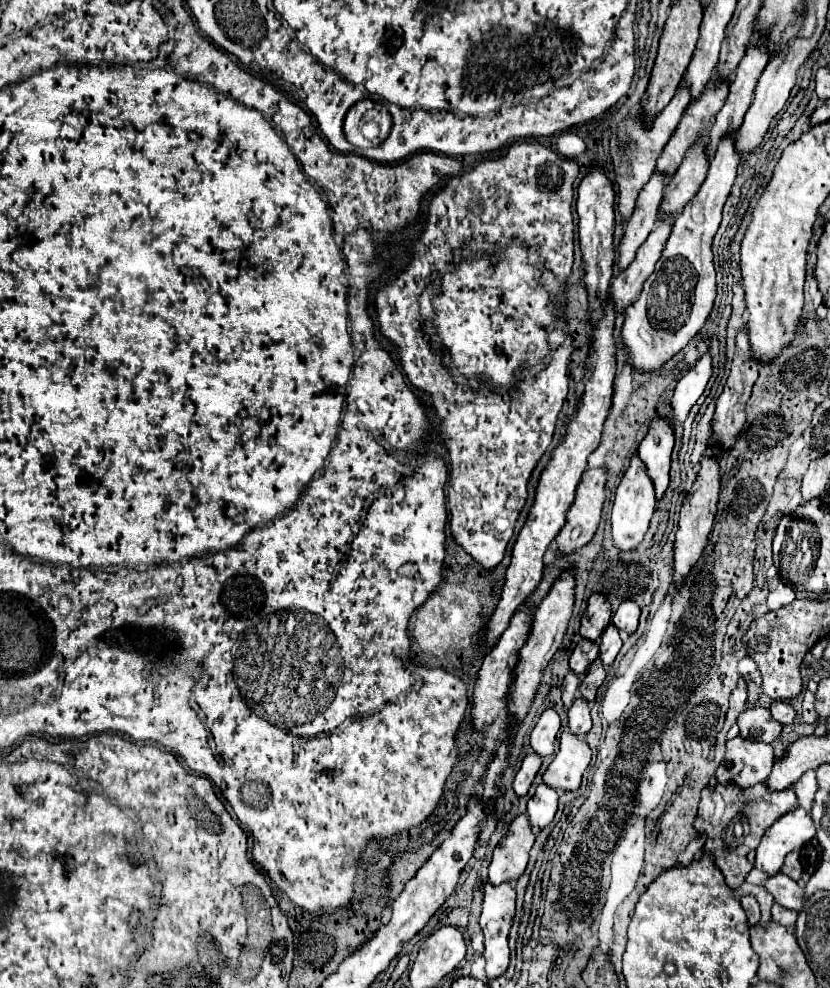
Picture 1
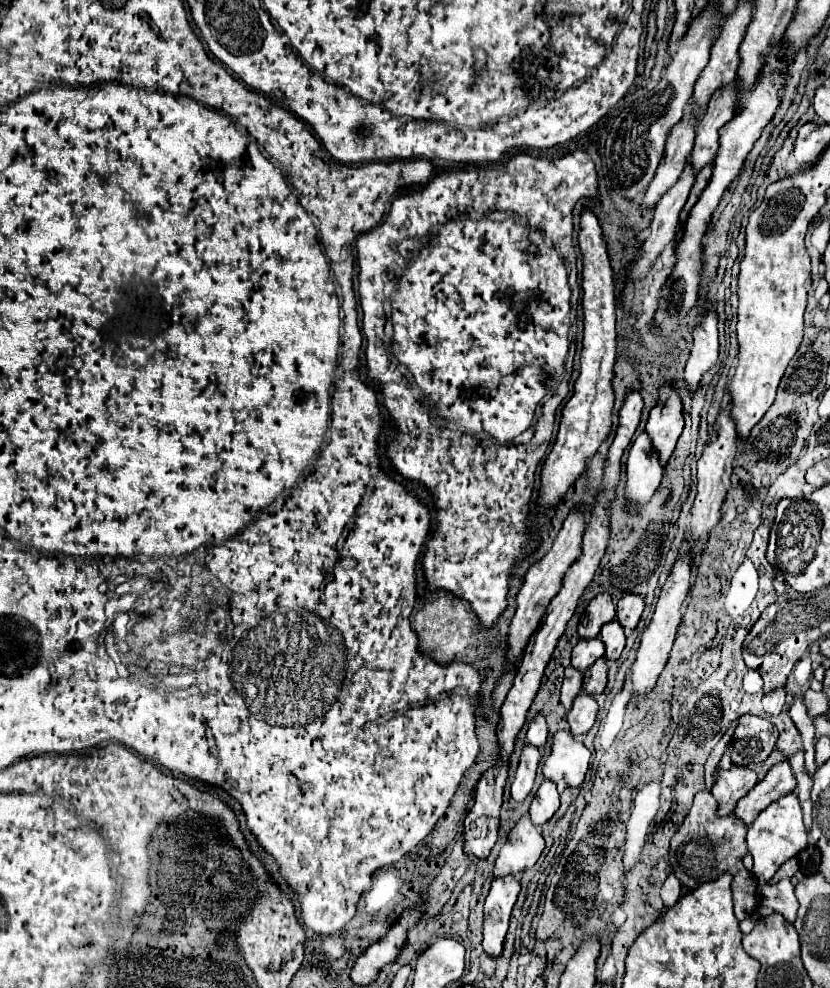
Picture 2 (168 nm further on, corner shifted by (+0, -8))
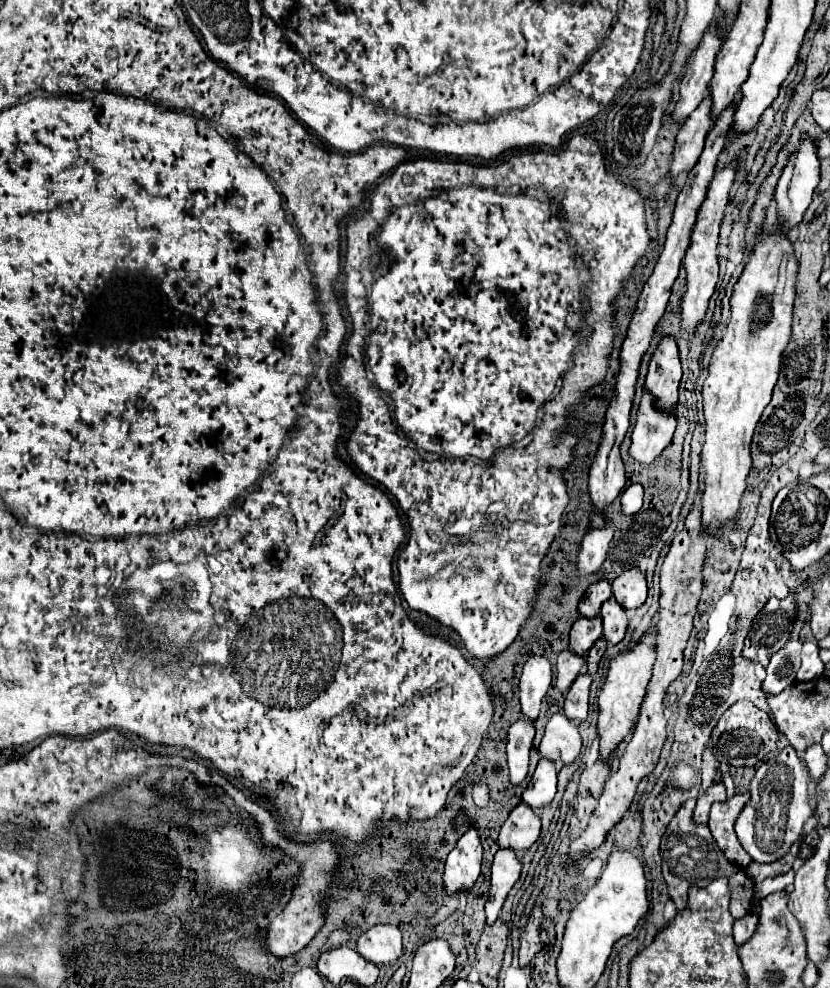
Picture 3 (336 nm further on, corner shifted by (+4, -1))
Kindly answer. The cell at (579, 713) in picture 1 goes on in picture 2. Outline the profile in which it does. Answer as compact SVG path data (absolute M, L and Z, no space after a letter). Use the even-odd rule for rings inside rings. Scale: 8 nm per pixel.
M579 692L571 710L569 710L569 728L575 736L583 736L591 730L591 726L595 724L595 716L597 716L597 702L593 696Z

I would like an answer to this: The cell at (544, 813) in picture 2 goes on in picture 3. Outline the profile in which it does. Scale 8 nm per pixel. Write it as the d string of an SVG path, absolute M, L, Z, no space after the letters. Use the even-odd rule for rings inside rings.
M541 759L531 783L527 785L523 793L523 801L531 809L541 809L553 801L557 793L557 771L553 763L547 763L547 759Z

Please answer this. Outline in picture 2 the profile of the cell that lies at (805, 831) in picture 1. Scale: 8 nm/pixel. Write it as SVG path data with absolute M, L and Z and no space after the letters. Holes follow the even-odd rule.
M791 792L791 794L771 802L757 816L757 820L753 824L749 824L745 842L747 842L747 848L749 848L753 862L755 862L753 870L751 870L753 878L757 882L769 882L783 862L787 862L789 858L793 858L799 850L803 850L807 846L807 832L803 826L803 814L801 814L797 794Z

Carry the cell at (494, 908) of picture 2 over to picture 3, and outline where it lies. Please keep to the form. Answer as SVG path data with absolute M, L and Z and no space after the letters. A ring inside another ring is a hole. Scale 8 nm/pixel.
M499 849L491 863L491 889L489 889L489 899L485 903L487 925L493 925L497 921L499 911L507 899L507 893L519 879L519 873L521 873L521 863L515 851Z

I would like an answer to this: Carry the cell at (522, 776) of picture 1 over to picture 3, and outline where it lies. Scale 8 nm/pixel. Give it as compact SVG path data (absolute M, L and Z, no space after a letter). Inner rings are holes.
M519 719L509 727L507 759L509 759L509 771L511 771L511 785L521 785L527 777L533 737L535 737L535 727L527 719Z

